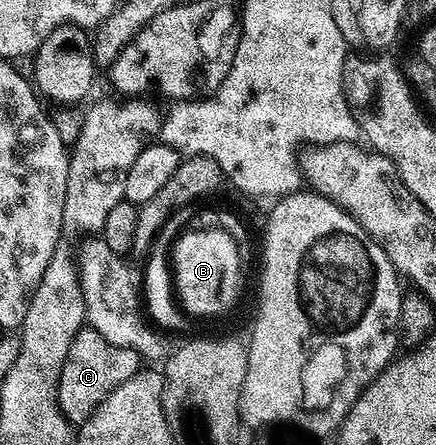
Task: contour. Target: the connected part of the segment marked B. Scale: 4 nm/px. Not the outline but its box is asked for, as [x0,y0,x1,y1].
[171,230,242,316]

